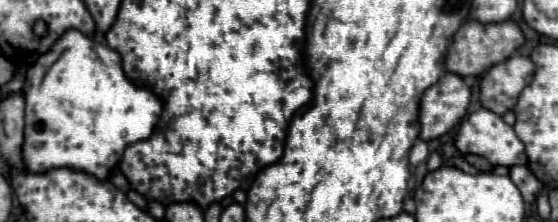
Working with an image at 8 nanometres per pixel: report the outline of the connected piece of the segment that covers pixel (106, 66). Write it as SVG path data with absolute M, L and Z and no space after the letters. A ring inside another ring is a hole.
M70 29L64 33L56 45L66 45L62 55L46 69L46 59L40 57L34 67L28 69L24 81L24 99L26 99L26 129L24 129L24 147L22 157L30 173L46 173L50 169L74 169L84 171L100 181L112 177L118 167L124 149L132 143L146 141L162 113L162 101L146 87L138 87L126 79L122 71L120 57L114 49L94 43L86 35Z

